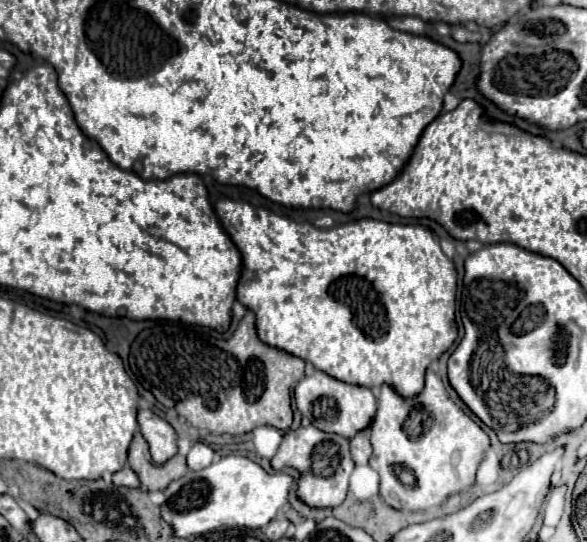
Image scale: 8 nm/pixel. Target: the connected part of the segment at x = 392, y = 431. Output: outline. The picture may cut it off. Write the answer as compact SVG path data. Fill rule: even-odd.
M427 370L425 388L413 398L399 398L387 384L381 386L379 406L369 424L373 454L369 466L379 474L379 494L397 510L425 510L439 506L453 492L459 492L475 482L475 470L481 454L489 448L489 436L463 414L441 384L441 378ZM411 468L415 486L405 486L397 470Z

